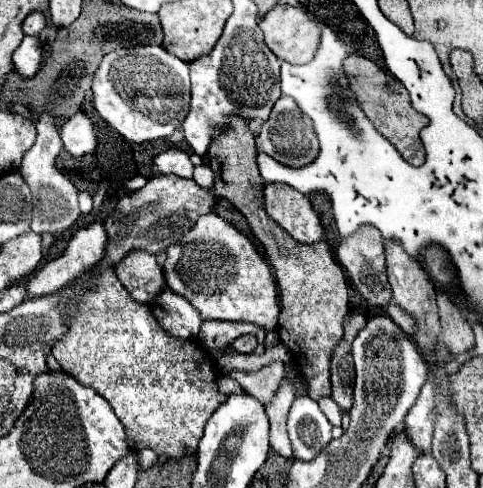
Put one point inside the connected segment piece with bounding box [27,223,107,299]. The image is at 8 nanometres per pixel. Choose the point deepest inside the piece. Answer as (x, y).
(85, 249)

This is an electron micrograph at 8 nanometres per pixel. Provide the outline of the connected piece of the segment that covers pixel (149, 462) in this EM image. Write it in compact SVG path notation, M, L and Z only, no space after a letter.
M145 449L145 451L141 451L141 453L139 453L138 456L139 471L147 470L156 463L157 463L157 453L155 453L155 451L149 451L149 449Z

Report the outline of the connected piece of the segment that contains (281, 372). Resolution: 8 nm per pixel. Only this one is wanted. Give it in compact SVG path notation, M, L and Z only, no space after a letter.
M271 363L255 373L229 373L251 397L261 401L263 405L271 403L271 399L277 395L281 381L285 377L285 365L283 363Z

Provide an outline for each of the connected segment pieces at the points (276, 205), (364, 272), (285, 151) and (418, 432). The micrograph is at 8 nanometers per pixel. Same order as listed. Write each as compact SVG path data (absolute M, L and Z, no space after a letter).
M285 183L265 185L265 211L299 243L319 243L325 239L323 223L309 197Z
M361 227L355 235L349 239L343 239L337 247L337 259L347 271L351 283L357 287L357 291L371 303L385 307L391 301L391 285L387 279L387 261L385 261L385 249L383 249L383 237L375 227Z
M285 95L275 103L271 117L263 123L261 135L259 135L259 147L273 159L277 159L285 165L291 165L291 167L303 167L319 151L319 143L317 143L317 135L313 131L311 119L301 113L301 109L297 107L297 103L291 97L285 97Z
M427 381L425 387L421 389L417 403L405 415L405 431L409 439L415 443L415 447L419 447L423 453L429 453L429 439L433 439L433 425L435 425L433 393L435 393L435 383Z

